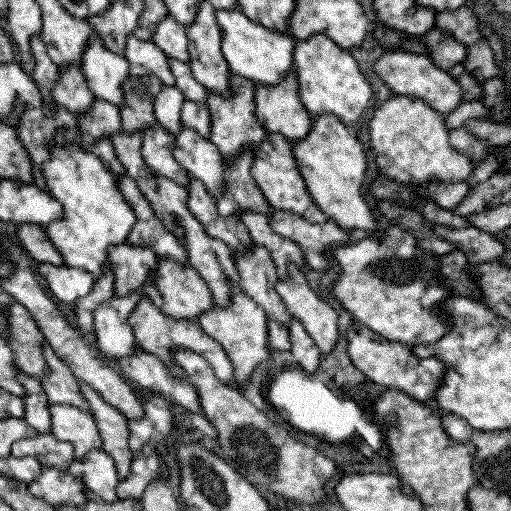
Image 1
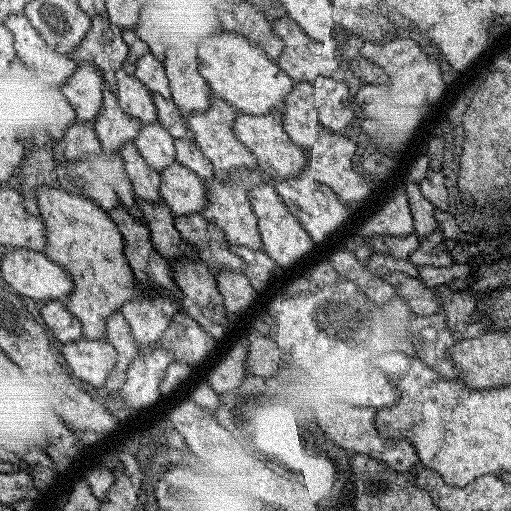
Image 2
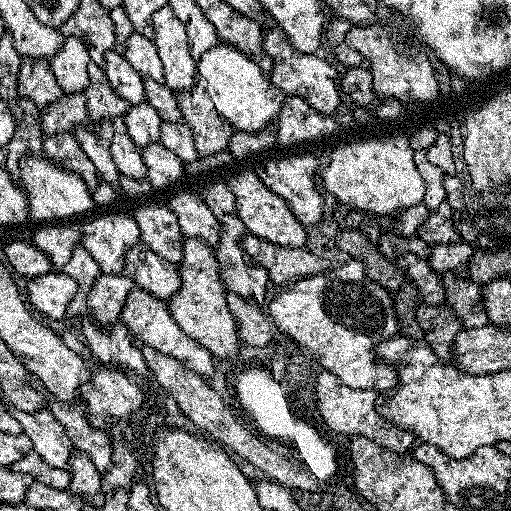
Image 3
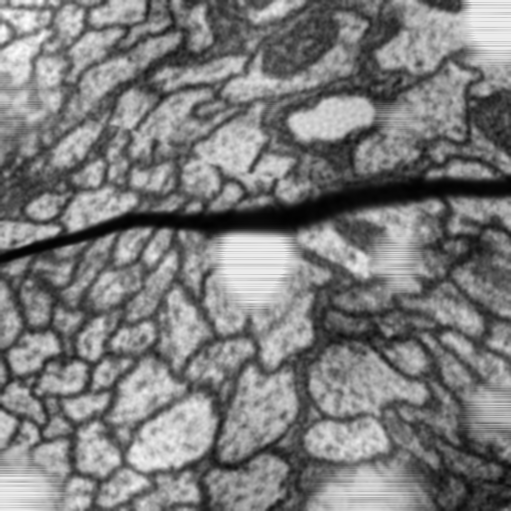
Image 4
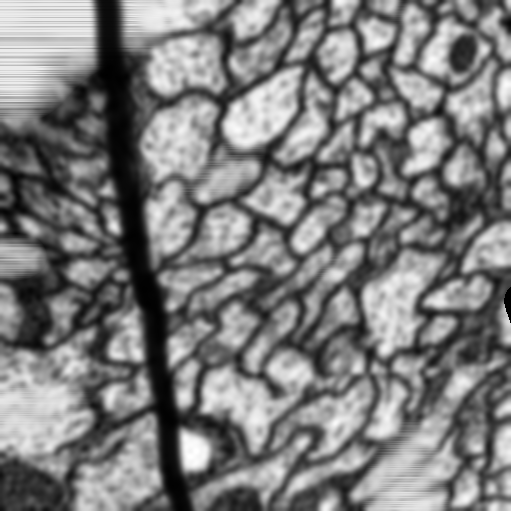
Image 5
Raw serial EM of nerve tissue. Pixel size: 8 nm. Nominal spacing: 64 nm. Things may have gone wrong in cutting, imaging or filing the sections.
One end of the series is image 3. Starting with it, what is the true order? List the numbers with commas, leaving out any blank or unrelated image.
3, 2, 1, 5, 4

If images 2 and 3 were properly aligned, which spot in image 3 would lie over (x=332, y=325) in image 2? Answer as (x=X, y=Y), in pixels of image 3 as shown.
(x=346, y=309)

